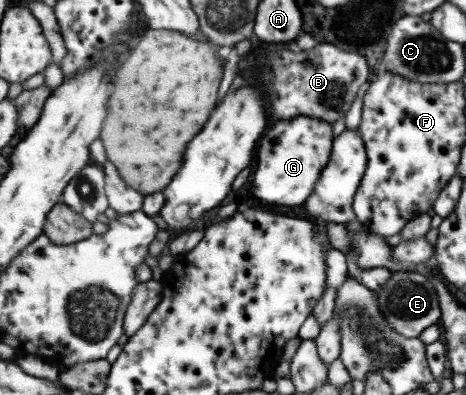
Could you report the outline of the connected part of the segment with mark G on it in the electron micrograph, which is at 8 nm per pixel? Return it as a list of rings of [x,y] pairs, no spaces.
[[[302,115],[273,123],[261,139],[257,152],[258,172],[254,174],[254,182],[249,180],[248,183],[253,194],[256,198],[290,208],[304,205],[331,162],[334,142],[334,126],[322,119]]]

